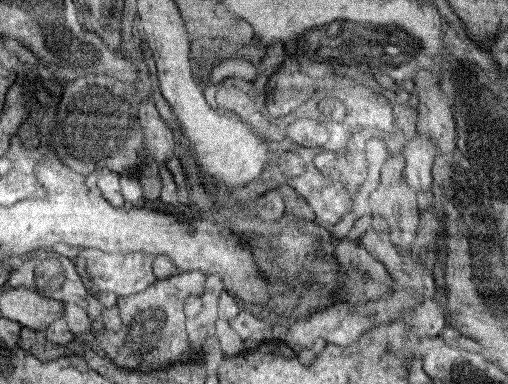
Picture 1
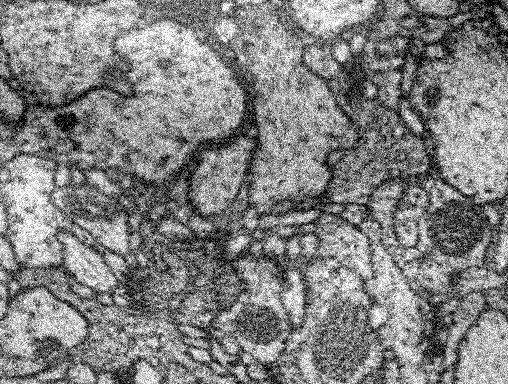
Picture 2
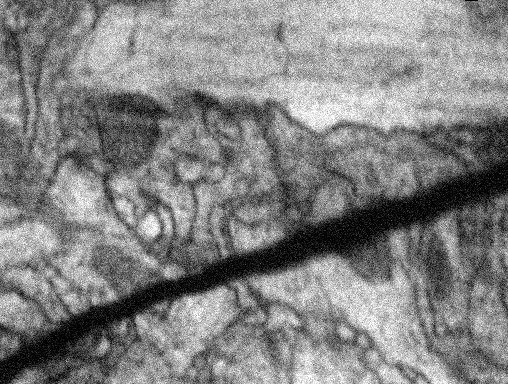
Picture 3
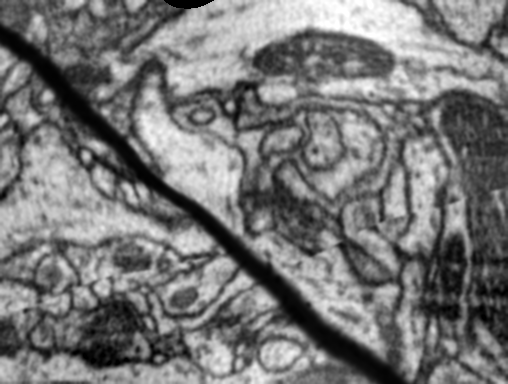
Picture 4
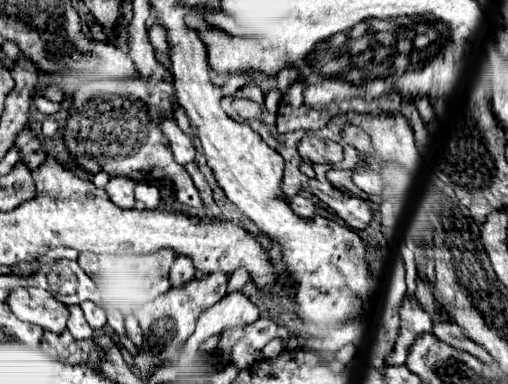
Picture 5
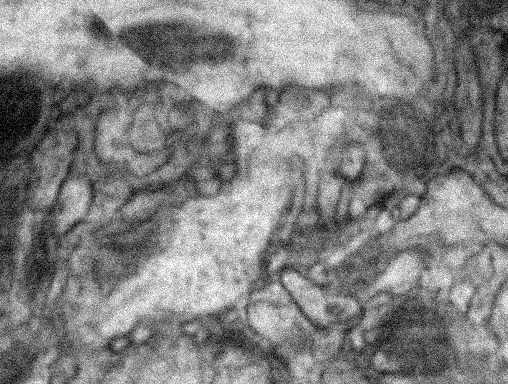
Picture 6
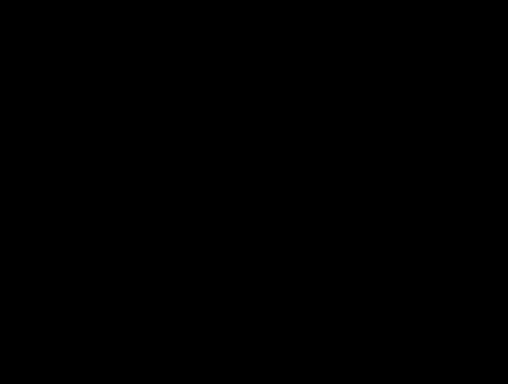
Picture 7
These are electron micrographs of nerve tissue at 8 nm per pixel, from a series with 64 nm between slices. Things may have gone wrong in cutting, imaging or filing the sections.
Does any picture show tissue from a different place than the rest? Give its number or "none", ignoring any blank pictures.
2

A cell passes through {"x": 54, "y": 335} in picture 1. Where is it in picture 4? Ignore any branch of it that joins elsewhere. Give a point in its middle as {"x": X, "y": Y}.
{"x": 82, "y": 298}

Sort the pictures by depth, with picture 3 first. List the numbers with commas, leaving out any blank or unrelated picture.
3, 6, 4, 5, 1

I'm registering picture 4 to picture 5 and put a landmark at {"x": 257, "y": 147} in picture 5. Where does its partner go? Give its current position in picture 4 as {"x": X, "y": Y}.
{"x": 216, "y": 153}

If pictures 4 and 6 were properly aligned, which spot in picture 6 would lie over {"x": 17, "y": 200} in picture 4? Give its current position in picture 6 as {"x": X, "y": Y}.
{"x": 499, "y": 215}

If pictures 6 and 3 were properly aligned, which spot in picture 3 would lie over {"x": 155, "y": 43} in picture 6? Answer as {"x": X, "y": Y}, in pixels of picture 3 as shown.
{"x": 376, "y": 65}

